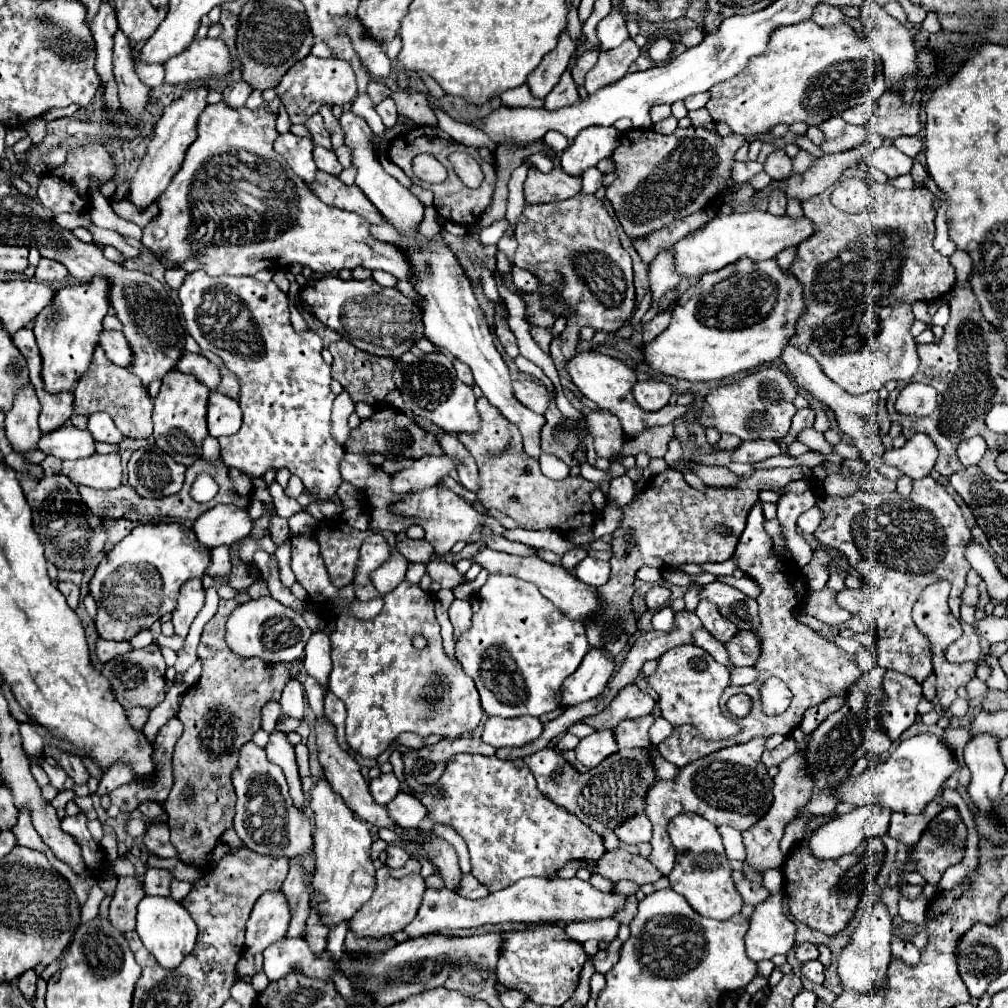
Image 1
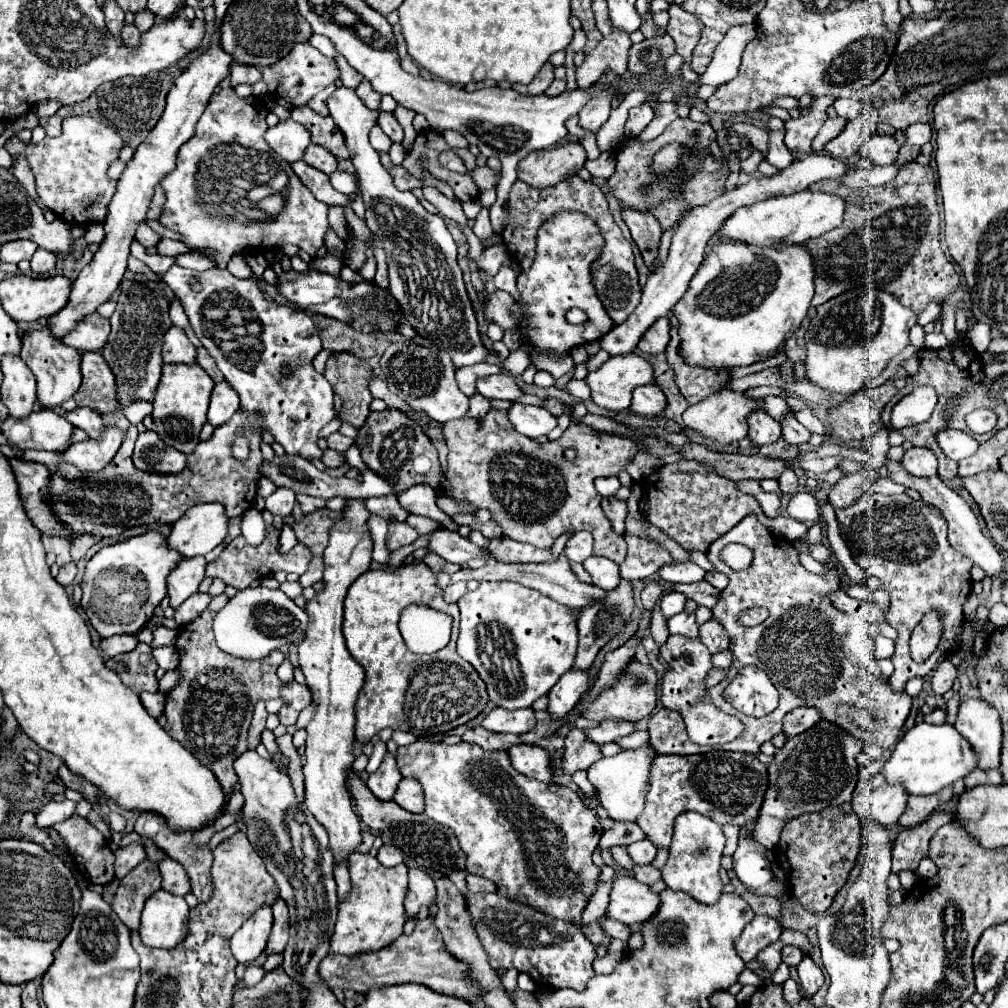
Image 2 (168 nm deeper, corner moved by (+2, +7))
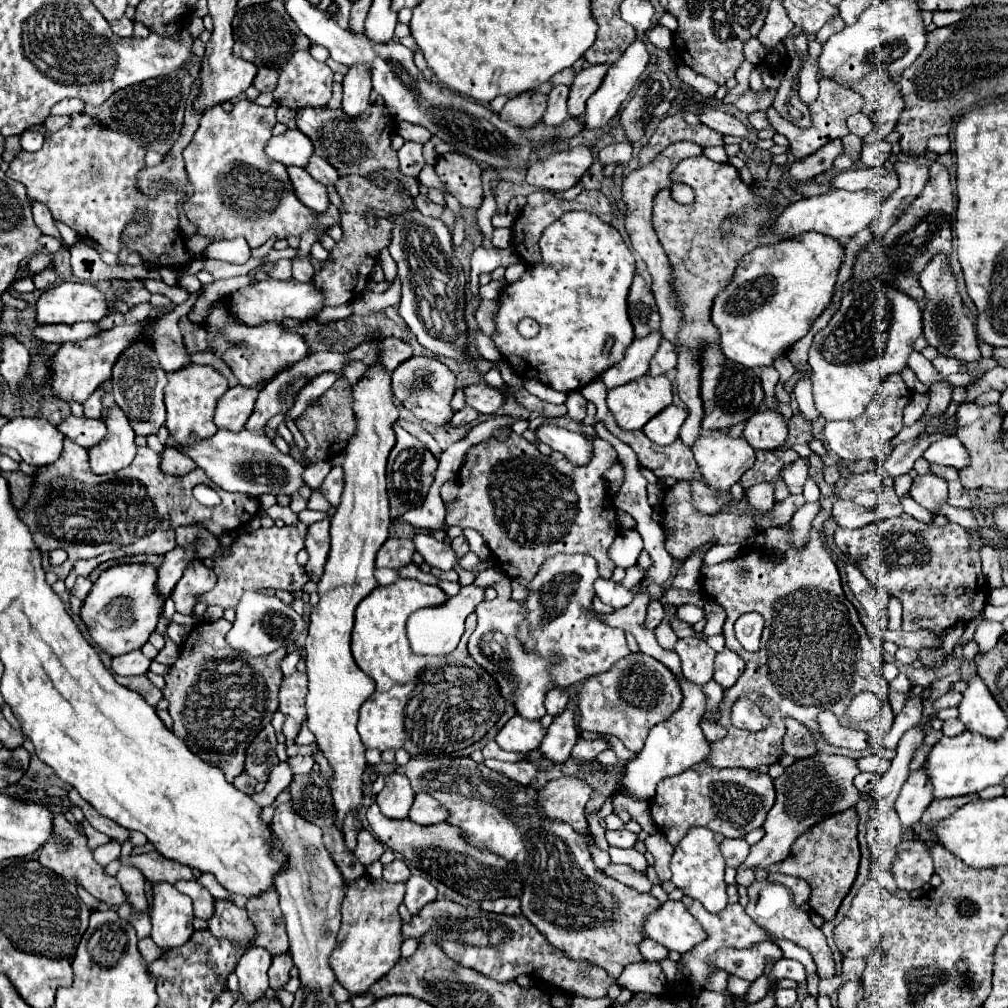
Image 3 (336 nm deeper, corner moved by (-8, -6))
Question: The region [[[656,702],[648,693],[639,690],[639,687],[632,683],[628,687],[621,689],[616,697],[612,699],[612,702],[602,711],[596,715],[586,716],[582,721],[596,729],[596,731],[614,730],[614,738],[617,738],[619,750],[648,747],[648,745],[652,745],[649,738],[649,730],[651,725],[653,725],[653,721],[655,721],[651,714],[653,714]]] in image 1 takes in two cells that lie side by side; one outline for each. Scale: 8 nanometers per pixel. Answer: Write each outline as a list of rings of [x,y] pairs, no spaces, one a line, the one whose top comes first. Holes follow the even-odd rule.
[[[635,683],[621,689],[612,702],[596,715],[586,716],[582,719],[587,725],[601,731],[617,727],[621,721],[626,719],[637,719],[653,714],[656,700],[648,693],[639,690]]]
[[[649,715],[637,719],[626,719],[626,721],[618,723],[614,728],[614,738],[617,738],[619,750],[652,745],[649,730],[653,721],[655,721],[653,715]]]

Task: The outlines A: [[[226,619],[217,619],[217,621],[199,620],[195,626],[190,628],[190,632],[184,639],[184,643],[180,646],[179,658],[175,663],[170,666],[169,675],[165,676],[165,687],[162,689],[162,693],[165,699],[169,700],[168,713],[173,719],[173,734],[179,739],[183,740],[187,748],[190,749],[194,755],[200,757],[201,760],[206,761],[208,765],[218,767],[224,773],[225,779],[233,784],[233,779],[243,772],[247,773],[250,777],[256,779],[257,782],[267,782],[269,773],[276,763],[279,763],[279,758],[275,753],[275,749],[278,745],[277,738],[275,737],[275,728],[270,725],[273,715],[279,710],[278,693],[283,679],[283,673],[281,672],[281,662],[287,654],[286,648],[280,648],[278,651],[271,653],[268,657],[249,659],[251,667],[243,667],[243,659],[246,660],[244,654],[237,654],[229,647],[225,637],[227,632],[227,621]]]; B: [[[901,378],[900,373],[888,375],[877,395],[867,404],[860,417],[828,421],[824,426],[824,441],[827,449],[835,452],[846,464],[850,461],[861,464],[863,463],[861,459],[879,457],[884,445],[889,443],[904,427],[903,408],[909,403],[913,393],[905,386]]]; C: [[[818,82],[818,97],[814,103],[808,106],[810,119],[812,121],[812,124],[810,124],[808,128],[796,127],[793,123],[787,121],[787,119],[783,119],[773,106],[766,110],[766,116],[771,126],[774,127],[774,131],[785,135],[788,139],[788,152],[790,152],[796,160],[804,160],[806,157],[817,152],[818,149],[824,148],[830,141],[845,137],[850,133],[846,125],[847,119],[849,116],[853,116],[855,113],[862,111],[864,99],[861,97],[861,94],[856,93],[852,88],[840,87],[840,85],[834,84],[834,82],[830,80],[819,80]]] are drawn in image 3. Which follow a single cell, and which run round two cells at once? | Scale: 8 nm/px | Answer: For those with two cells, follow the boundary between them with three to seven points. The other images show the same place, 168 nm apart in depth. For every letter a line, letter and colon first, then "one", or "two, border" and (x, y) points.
A: two, border (269, 724), (267, 723), (248, 745), (244, 759), (245, 771)
B: one
C: one

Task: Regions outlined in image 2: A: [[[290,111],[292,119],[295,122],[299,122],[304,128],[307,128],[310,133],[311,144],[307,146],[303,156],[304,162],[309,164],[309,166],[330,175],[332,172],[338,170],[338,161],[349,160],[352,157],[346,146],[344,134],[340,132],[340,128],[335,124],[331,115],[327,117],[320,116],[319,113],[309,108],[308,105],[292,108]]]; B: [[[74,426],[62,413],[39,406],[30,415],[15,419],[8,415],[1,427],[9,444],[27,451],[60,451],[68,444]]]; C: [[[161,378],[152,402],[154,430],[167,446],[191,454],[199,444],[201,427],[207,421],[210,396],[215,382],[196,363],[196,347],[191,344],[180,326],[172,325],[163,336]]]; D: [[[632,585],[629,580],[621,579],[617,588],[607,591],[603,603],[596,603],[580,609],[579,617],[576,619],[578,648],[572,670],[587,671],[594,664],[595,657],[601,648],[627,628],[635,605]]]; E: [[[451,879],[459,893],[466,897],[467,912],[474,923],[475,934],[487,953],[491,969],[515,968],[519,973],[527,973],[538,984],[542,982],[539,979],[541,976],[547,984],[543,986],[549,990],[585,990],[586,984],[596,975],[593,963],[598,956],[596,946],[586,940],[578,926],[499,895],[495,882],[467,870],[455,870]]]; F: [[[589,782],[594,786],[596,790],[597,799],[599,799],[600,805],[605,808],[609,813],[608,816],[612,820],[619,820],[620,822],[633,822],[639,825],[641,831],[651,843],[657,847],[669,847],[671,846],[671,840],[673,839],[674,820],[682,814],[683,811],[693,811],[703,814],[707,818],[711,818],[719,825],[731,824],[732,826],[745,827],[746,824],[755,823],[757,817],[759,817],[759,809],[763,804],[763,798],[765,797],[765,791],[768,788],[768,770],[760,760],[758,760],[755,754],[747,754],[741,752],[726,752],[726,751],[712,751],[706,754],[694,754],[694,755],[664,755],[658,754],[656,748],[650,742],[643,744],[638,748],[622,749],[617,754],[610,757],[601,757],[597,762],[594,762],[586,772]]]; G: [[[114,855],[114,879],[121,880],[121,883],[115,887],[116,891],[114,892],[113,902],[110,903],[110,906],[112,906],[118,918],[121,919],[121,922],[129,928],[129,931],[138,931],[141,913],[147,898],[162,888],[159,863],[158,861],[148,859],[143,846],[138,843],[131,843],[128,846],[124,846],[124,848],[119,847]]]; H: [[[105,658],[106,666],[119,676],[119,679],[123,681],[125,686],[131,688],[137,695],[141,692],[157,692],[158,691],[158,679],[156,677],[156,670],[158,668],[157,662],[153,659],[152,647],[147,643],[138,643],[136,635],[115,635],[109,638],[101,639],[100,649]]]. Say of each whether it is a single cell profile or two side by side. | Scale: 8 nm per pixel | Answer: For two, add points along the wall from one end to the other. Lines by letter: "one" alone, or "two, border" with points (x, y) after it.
A: two, border (311, 143), (322, 145), (338, 160)
B: one
C: two, border (164, 363), (180, 362), (195, 363)
D: one
E: two, border (468, 873), (465, 876), (465, 885), (469, 890), (473, 892), (495, 891)
F: two, border (658, 754), (650, 765), (649, 787), (636, 822)
G: two, border (147, 859), (143, 859), (135, 865), (121, 880)
H: two, border (137, 642), (132, 650), (105, 659)

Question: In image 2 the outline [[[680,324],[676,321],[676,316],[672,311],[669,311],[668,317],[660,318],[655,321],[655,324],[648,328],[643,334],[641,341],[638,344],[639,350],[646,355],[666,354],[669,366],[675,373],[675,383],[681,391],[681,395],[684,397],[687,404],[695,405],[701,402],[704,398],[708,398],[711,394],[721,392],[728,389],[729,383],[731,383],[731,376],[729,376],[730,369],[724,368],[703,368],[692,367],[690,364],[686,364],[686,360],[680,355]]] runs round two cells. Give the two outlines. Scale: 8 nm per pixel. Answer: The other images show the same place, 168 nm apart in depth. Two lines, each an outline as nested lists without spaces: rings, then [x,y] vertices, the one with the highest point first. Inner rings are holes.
[[[672,311],[668,313],[670,322],[670,342],[665,353],[672,371],[675,373],[675,383],[681,391],[687,404],[695,405],[711,394],[728,389],[731,383],[730,369],[692,367],[680,355],[680,324]]]
[[[668,317],[660,318],[655,324],[648,328],[638,344],[639,350],[646,355],[657,355],[665,353],[670,342],[670,322]]]

